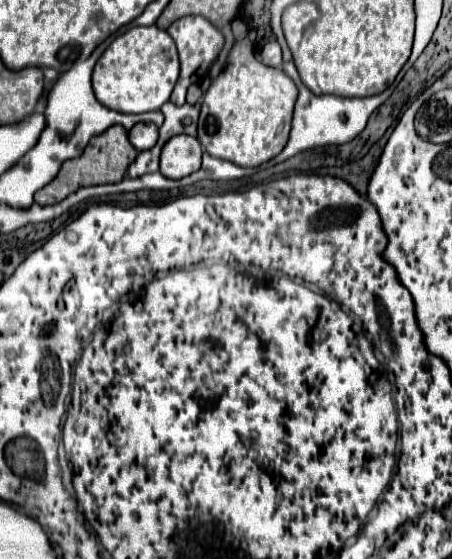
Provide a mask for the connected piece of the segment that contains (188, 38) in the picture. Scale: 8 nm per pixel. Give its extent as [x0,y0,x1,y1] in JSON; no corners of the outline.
[167,16,223,106]

